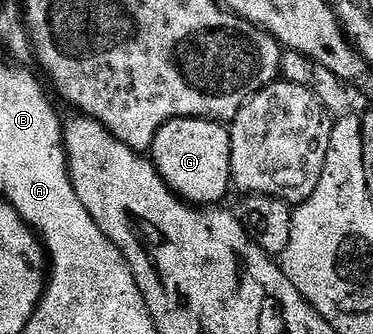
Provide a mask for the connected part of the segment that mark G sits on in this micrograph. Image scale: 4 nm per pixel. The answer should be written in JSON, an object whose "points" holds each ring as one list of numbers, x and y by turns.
{"points":[[173,118,153,131,149,161,167,189,191,204,205,203,202,201,213,192,218,182,220,142,214,139,214,124,208,118]]}

